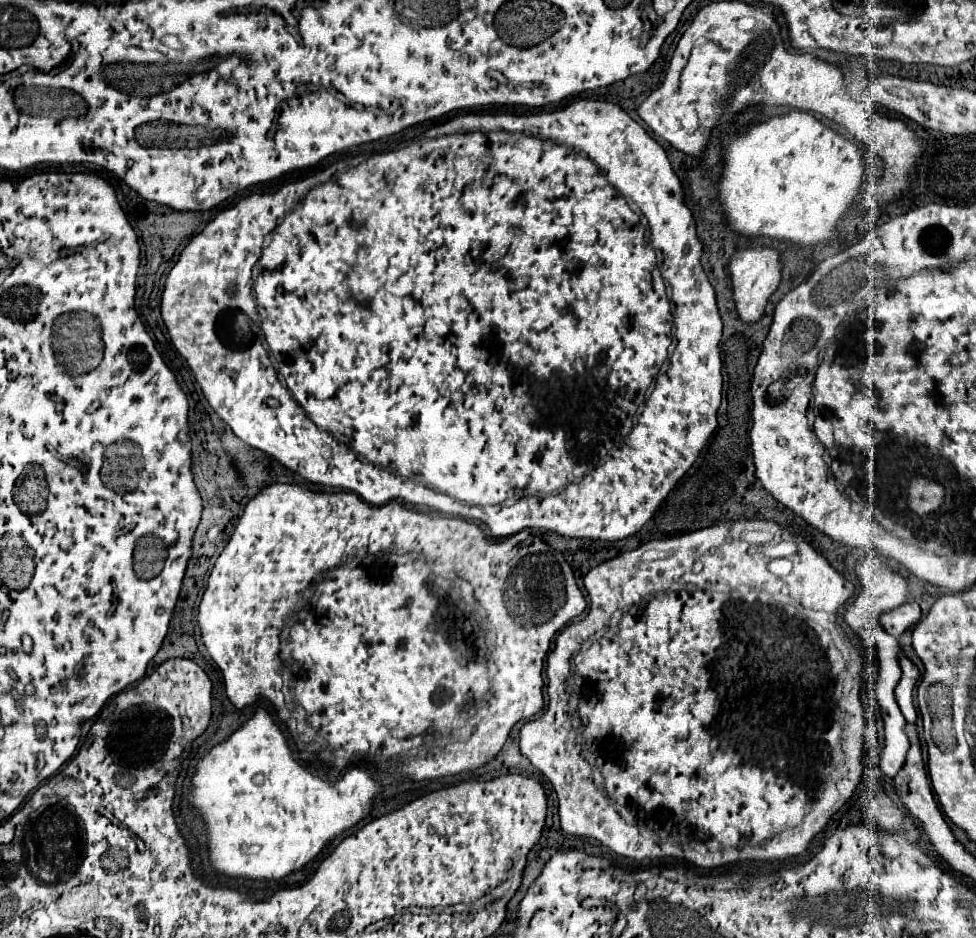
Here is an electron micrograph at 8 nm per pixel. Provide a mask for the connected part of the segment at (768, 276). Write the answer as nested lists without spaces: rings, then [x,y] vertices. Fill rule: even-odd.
[[[745,248],[737,250],[729,262],[729,272],[733,280],[733,298],[737,312],[743,322],[757,322],[763,316],[763,308],[769,296],[775,292],[781,280],[781,262],[779,254],[773,248]]]

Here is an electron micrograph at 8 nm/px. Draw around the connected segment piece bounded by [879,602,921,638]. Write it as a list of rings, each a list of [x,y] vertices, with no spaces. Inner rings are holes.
[[[907,602],[907,604],[903,604],[901,608],[895,608],[895,610],[887,612],[887,614],[883,614],[883,616],[879,618],[879,622],[881,622],[881,626],[883,626],[889,634],[893,634],[895,638],[899,638],[909,626],[917,624],[919,618],[921,618],[921,608],[919,608],[919,604]]]

